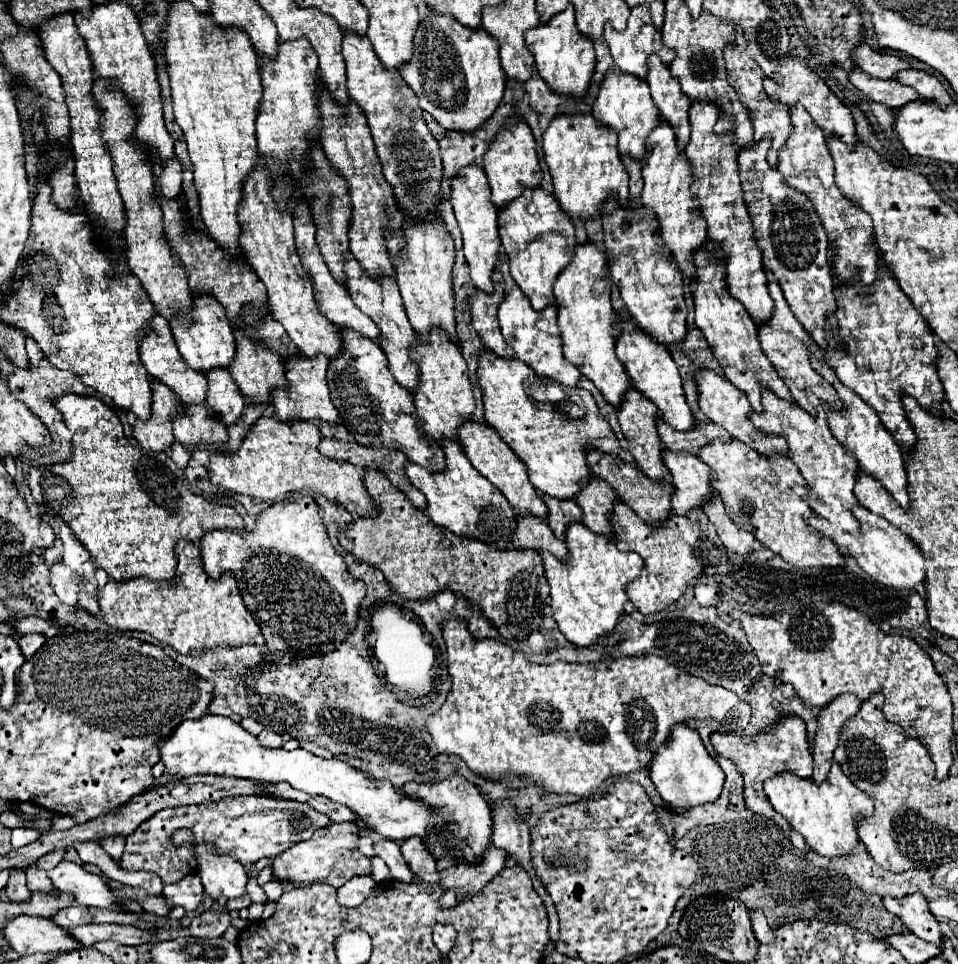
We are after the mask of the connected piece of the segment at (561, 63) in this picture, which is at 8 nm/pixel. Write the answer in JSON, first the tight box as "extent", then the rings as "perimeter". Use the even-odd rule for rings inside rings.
{"extent":[526,3,596,97],"perimeter":[[[572,3],[562,13],[554,15],[550,21],[526,31],[526,45],[534,53],[536,69],[540,77],[550,85],[550,89],[562,95],[584,97],[594,73],[596,51],[594,51],[594,43],[578,31]]]}

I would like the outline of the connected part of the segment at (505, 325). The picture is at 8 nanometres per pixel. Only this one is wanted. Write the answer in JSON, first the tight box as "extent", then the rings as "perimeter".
{"extent":[498,287,580,387],"perimeter":[[[514,287],[510,293],[504,295],[498,309],[502,335],[514,349],[516,357],[522,359],[528,367],[532,367],[538,375],[554,379],[566,387],[576,387],[580,381],[580,371],[562,355],[562,339],[556,325],[556,317],[558,317],[558,311],[555,303],[547,306],[546,311],[534,311],[530,307],[530,301],[526,299],[526,295],[522,295],[518,287]]]}

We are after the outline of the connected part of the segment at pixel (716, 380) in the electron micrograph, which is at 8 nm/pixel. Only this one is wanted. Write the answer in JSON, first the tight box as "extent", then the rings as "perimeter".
{"extent":[694,369,788,455],"perimeter":[[[702,369],[694,375],[694,381],[698,385],[698,405],[700,405],[700,411],[712,419],[714,423],[722,425],[732,437],[740,439],[742,443],[746,443],[748,447],[756,449],[758,453],[762,455],[774,455],[778,451],[786,453],[788,447],[786,447],[786,439],[780,439],[780,435],[762,435],[762,431],[758,431],[752,423],[750,423],[750,403],[746,399],[746,395],[734,387],[726,377],[720,377],[716,371],[712,369]]]}

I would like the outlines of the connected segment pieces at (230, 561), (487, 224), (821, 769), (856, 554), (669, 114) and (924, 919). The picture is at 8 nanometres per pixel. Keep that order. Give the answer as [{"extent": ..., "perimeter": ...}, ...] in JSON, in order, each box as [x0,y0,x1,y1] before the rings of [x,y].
[{"extent":[200,493,366,653],"perimeter":[[[292,493],[288,499],[274,503],[256,515],[256,527],[252,531],[208,531],[200,539],[200,557],[204,571],[218,579],[222,571],[232,571],[242,599],[262,629],[266,645],[280,651],[298,651],[300,637],[308,637],[308,645],[314,645],[316,653],[328,653],[338,641],[344,641],[346,633],[354,627],[358,617],[358,607],[364,599],[366,585],[348,573],[344,557],[332,547],[326,527],[320,519],[318,505],[312,495]]]},{"extent":[450,165,502,293],"perimeter":[[[468,165],[460,169],[452,177],[452,191],[450,191],[450,203],[454,209],[454,215],[458,219],[462,239],[464,239],[464,255],[470,265],[470,277],[476,289],[482,289],[486,293],[492,293],[492,271],[498,261],[498,251],[502,247],[498,237],[498,209],[490,199],[490,185],[486,179],[486,173],[478,165]]]},{"extent":[812,695,860,783],"perimeter":[[[838,695],[830,707],[822,707],[818,715],[818,731],[812,747],[812,757],[814,757],[814,773],[812,779],[816,783],[822,783],[830,771],[832,765],[832,753],[838,745],[840,729],[842,725],[858,713],[860,709],[860,699],[856,695]]]},{"extent":[818,507,926,589],"perimeter":[[[854,507],[854,517],[860,523],[860,531],[858,535],[852,535],[836,525],[830,525],[826,521],[822,521],[822,527],[818,527],[822,533],[826,533],[828,537],[832,537],[832,541],[838,545],[838,549],[842,553],[850,553],[858,565],[878,583],[886,585],[886,587],[894,587],[894,589],[916,589],[918,583],[924,583],[924,575],[926,575],[926,563],[924,557],[920,553],[920,549],[902,533],[898,531],[894,525],[890,525],[886,519],[882,519],[880,515],[874,515],[872,511],[864,509],[864,507]]]},{"extent":[646,55,690,151],"perimeter":[[[650,55],[648,59],[648,75],[646,81],[652,91],[652,99],[658,105],[662,117],[674,127],[678,137],[678,149],[684,151],[688,137],[690,137],[690,123],[688,123],[688,109],[690,99],[686,99],[686,93],[680,91],[678,79],[670,75],[670,69],[658,55]]]},{"extent":[882,893,942,947],"perimeter":[[[914,893],[914,895],[904,895],[902,899],[894,899],[894,897],[884,897],[882,899],[886,911],[898,915],[902,919],[902,923],[920,939],[926,939],[938,947],[942,947],[942,933],[938,927],[936,917],[930,913],[928,903],[924,899],[922,893]]]}]

